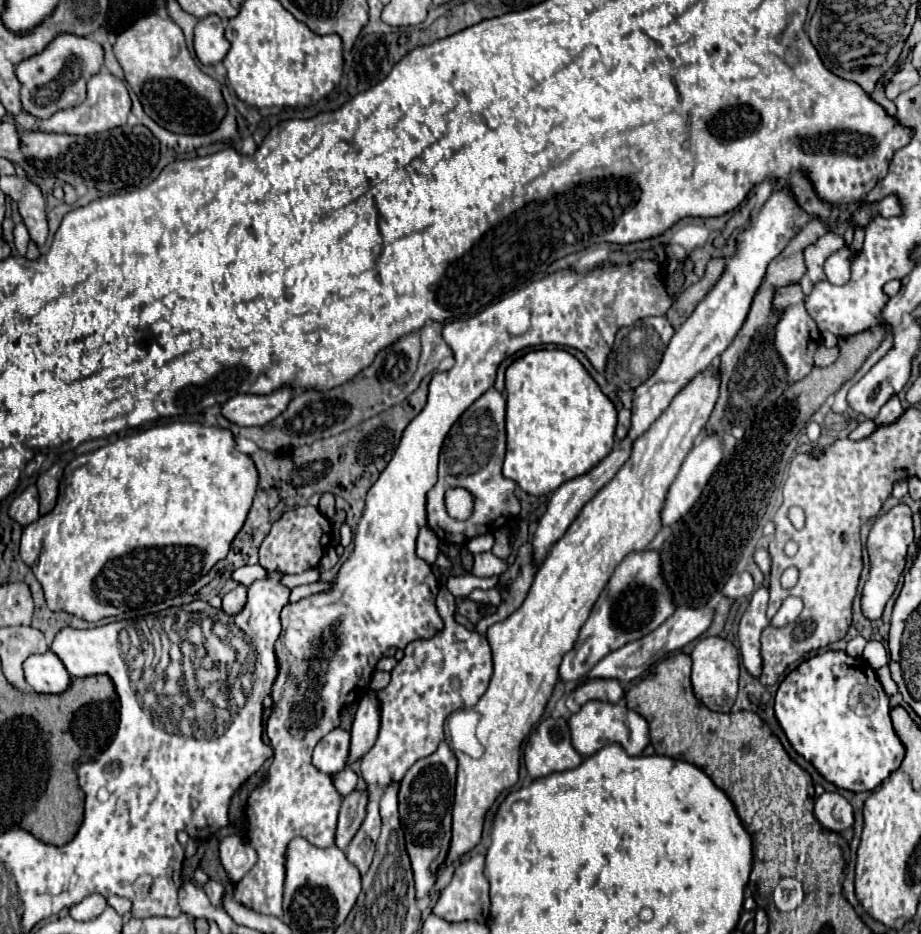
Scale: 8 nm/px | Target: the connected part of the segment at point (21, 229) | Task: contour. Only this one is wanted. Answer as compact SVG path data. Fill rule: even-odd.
M16 224L16 228L14 228L14 246L16 246L16 250L18 250L20 256L26 254L28 242L30 242L30 236L28 236L26 226L24 224Z

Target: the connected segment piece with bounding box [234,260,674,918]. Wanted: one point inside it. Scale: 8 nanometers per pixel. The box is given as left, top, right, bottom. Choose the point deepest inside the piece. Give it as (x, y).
(383, 595)

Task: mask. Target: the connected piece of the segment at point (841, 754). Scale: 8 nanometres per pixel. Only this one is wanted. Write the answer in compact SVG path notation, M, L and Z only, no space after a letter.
M828 650L802 662L780 684L774 710L792 748L838 788L874 790L904 760L904 746L890 722L888 698L864 658Z

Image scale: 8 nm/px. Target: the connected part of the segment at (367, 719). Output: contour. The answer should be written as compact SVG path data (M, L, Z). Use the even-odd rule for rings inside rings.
M370 690L359 701L352 726L352 744L350 744L350 760L354 762L362 758L375 743L380 728L380 701L375 691Z

